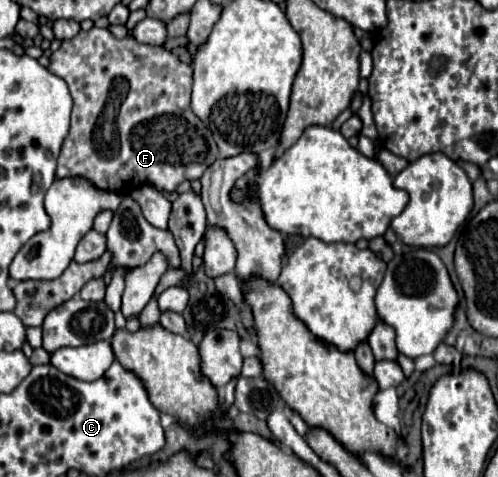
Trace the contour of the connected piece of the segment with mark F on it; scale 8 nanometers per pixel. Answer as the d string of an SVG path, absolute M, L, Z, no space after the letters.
M92 27L90 31L80 31L74 39L62 41L60 49L50 55L48 71L68 83L74 99L72 125L60 149L56 177L84 177L98 189L114 193L128 193L150 183L156 183L158 189L174 191L184 179L200 179L218 157L210 131L190 107L192 67L170 51L136 43L130 35L116 39L108 29Z

